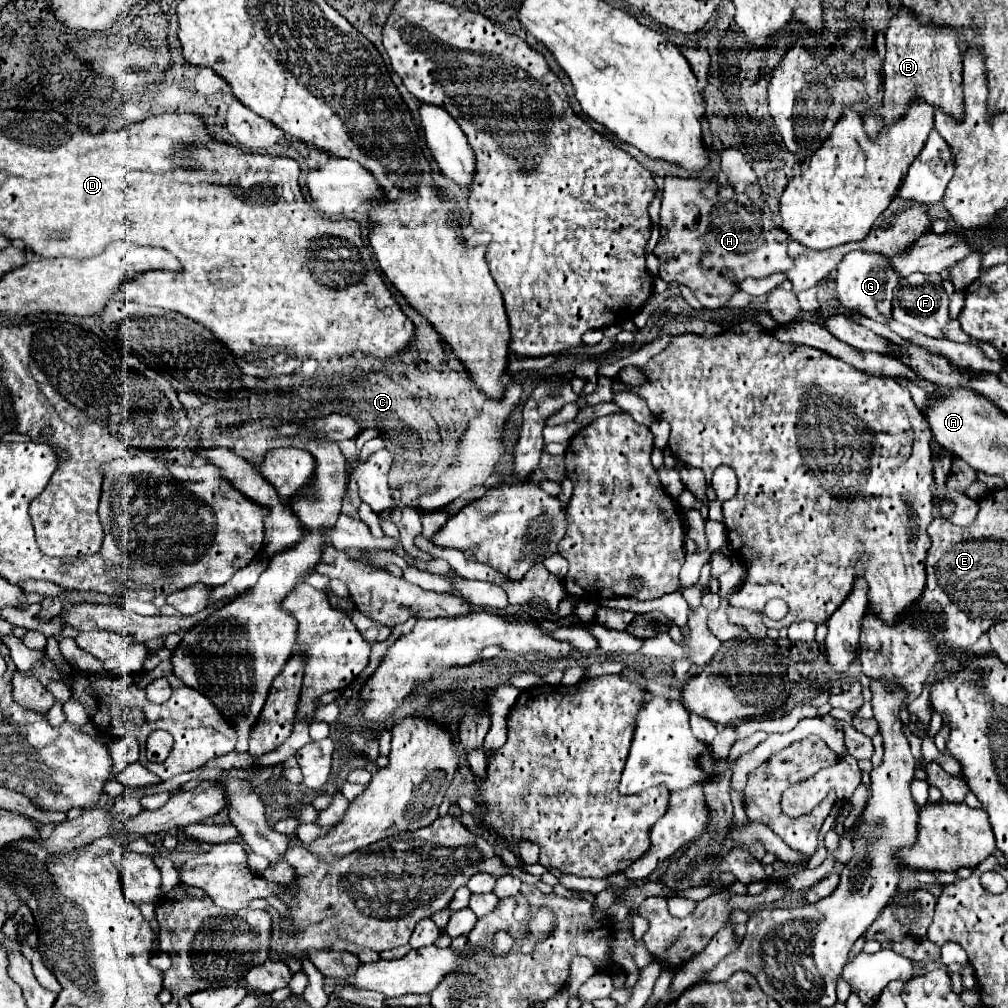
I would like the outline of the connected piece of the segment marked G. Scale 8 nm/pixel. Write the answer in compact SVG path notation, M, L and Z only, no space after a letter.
M851 251L837 265L835 289L845 309L857 309L877 323L887 323L891 319L893 287L899 283L899 273L891 269L891 257L877 251Z

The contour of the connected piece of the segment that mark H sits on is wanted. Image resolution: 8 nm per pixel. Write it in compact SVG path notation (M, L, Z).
M665 175L659 243L653 249L661 259L659 277L667 283L679 281L689 285L707 309L719 309L721 303L725 305L735 295L735 281L783 273L783 269L791 269L793 261L787 253L791 237L769 219L769 213L759 213L751 203L743 205L733 197L737 197L737 191L729 183Z

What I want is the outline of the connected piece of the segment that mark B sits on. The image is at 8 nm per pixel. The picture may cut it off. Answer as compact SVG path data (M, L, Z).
M901 7L889 21L887 53L883 63L883 101L875 113L865 115L867 135L877 135L879 125L889 125L907 111L907 103L915 97L925 97L927 103L943 107L949 115L963 115L961 93L961 49L959 39L951 29L927 29L907 7Z

